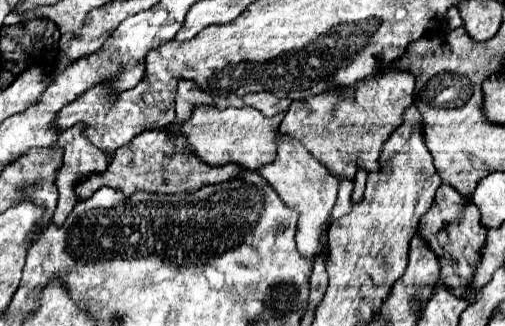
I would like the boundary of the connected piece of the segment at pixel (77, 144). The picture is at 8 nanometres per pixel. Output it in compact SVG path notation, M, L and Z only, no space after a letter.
M76 123L74 127L66 129L60 133L60 139L58 139L58 145L62 149L62 167L60 171L56 173L56 187L58 187L58 207L54 211L54 223L60 227L60 223L64 223L64 219L72 213L72 207L80 201L78 195L74 193L74 187L76 183L80 183L80 179L86 179L88 175L94 175L94 173L102 173L106 167L108 167L108 157L96 147L92 145L86 137L84 137L84 125L82 123Z

